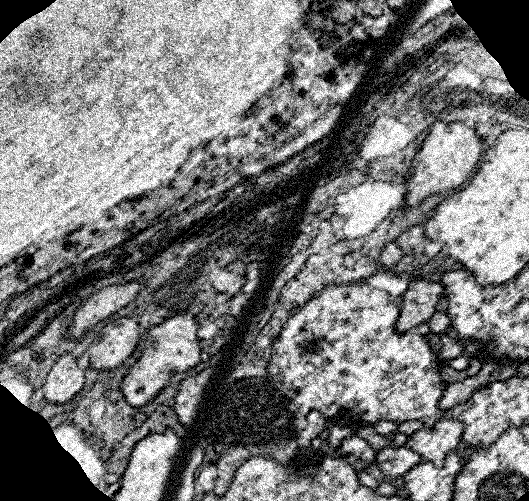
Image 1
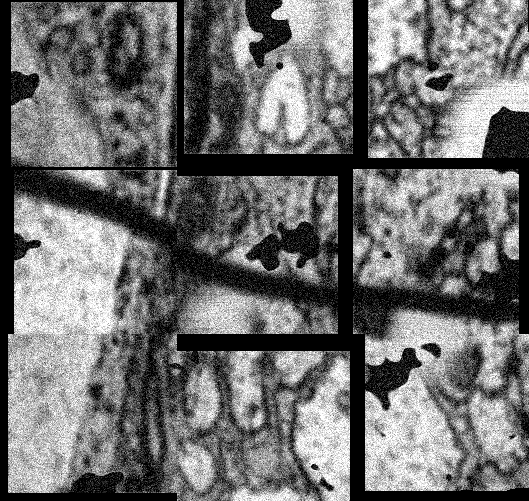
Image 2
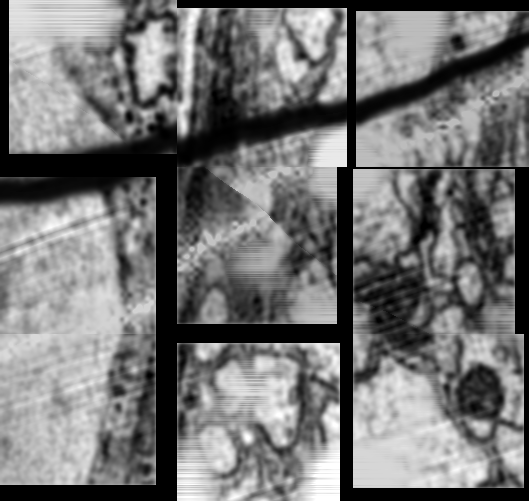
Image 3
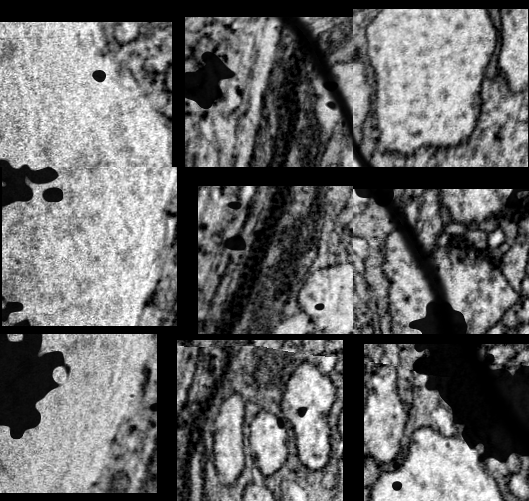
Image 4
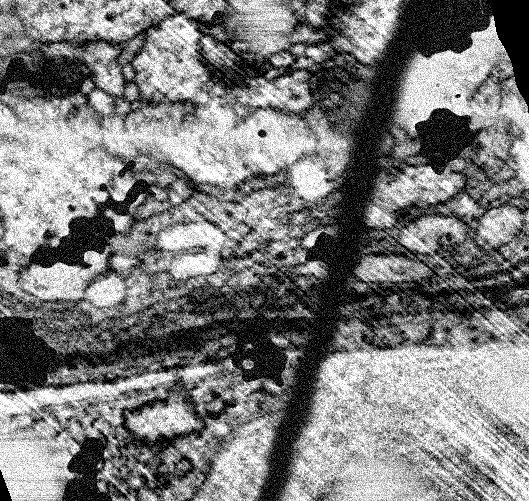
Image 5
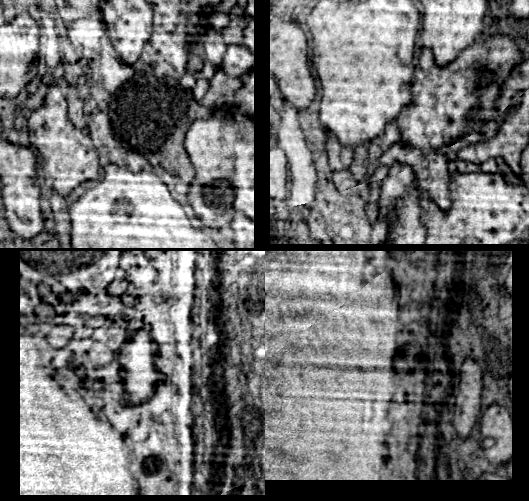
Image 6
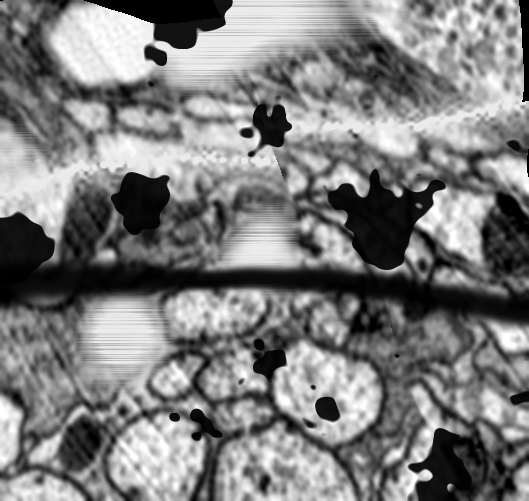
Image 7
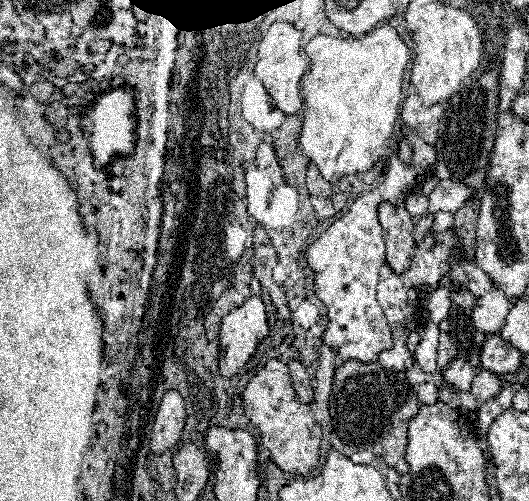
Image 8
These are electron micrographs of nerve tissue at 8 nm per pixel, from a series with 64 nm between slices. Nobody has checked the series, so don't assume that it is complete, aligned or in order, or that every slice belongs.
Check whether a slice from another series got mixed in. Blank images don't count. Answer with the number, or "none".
7

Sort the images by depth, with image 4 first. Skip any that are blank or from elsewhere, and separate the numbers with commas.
4, 1, 2, 6, 5, 8, 3

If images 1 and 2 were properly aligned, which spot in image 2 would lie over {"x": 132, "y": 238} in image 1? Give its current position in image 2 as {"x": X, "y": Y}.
{"x": 154, "y": 297}

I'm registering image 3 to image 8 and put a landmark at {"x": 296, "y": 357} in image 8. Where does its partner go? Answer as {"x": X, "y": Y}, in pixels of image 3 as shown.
{"x": 313, "y": 241}

